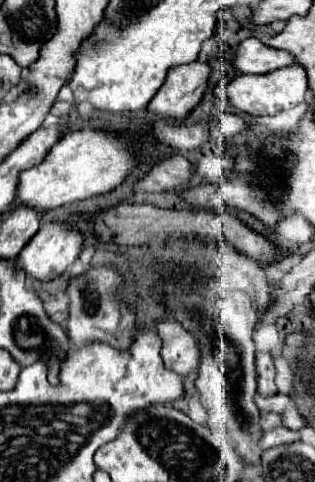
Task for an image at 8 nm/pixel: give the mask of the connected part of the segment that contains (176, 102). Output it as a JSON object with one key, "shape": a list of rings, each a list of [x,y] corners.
{"shape":[[[194,60],[172,68],[148,108],[160,118],[184,118],[202,100],[212,74],[212,60]]]}

